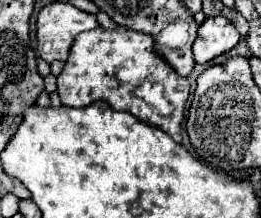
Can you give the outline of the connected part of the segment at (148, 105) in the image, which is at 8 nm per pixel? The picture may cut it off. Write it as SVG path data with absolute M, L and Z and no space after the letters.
M96 27L92 31L84 31L76 37L70 57L64 65L64 71L58 75L58 95L62 105L66 107L88 107L96 101L106 101L116 111L128 111L140 121L154 125L168 133L176 143L182 143L182 119L184 119L184 105L190 95L190 83L186 77L174 73L174 69L152 51L154 39L144 33L130 31L126 27L116 27L106 31Z

